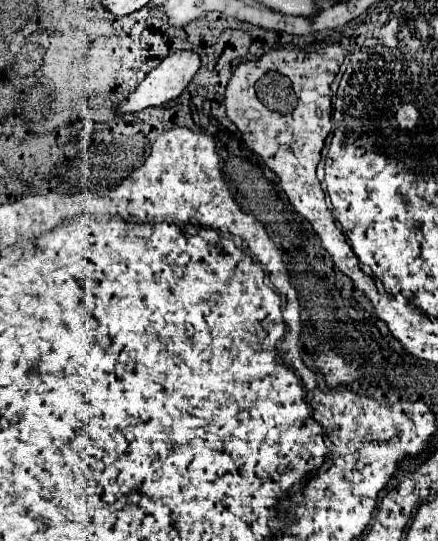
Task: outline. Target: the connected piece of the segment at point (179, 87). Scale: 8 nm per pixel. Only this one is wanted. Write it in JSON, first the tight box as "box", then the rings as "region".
{"box":[115,51,201,113],"region":[[[177,51],[177,53],[171,53],[167,55],[143,81],[141,85],[135,89],[135,93],[129,95],[127,101],[123,101],[115,111],[117,113],[133,113],[133,111],[141,111],[145,107],[157,107],[157,105],[163,105],[171,99],[177,99],[183,89],[189,85],[189,81],[193,79],[193,75],[197,73],[197,69],[201,67],[201,59],[197,53],[193,51]]]}

